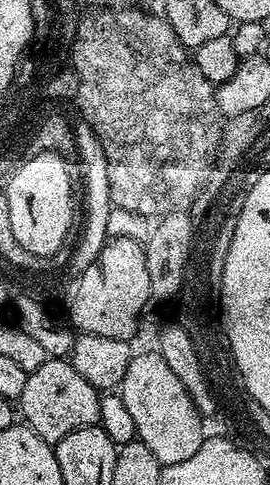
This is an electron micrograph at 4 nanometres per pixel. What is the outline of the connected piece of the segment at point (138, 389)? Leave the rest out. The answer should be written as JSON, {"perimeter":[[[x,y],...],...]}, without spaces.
{"perimeter":[[[144,350],[133,355],[130,366],[126,366],[126,374],[122,378],[118,394],[122,402],[126,402],[128,411],[134,418],[138,439],[146,445],[150,454],[154,454],[154,458],[162,458],[162,466],[168,464],[170,428],[184,428],[186,398],[190,398],[186,386],[178,382],[174,370],[166,366],[166,362],[158,353]]]}

